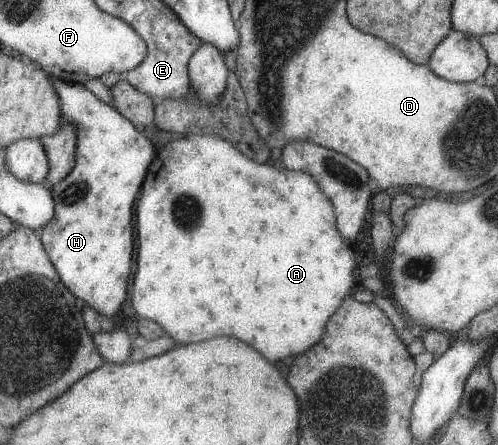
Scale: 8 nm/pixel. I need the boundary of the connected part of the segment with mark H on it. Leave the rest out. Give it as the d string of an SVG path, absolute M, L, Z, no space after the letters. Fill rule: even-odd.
M50 77L49 82L56 92L59 101L60 114L62 122L72 123L74 125L75 138L75 160L73 168L63 180L54 184L50 188L52 199L54 202L53 218L42 228L39 240L41 241L43 250L46 252L50 263L55 267L57 276L65 285L65 288L79 300L83 300L84 304L96 310L99 314L112 316L118 310L119 306L127 296L127 278L131 272L131 262L133 262L133 200L137 198L141 182L145 178L149 165L153 160L155 150L151 142L143 137L124 116L121 116L113 107L101 102L92 92L89 92L83 85L77 83L68 83L59 79Z

